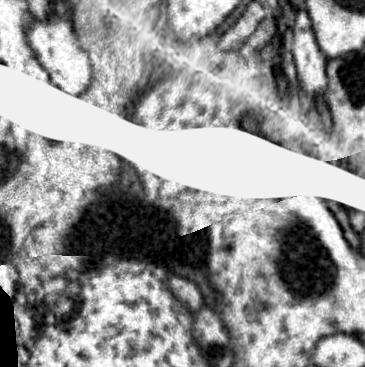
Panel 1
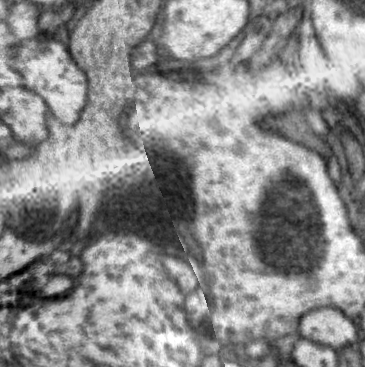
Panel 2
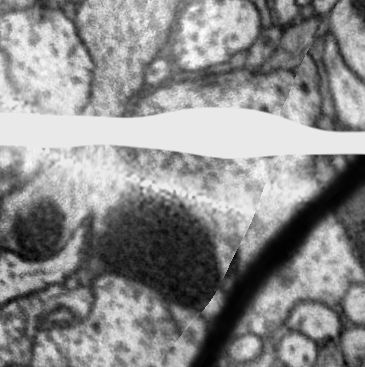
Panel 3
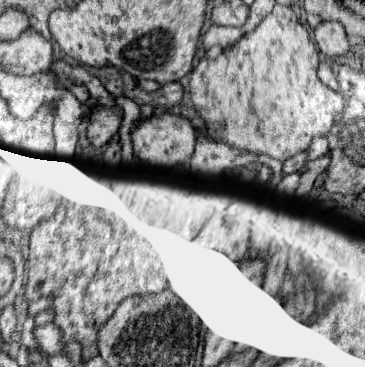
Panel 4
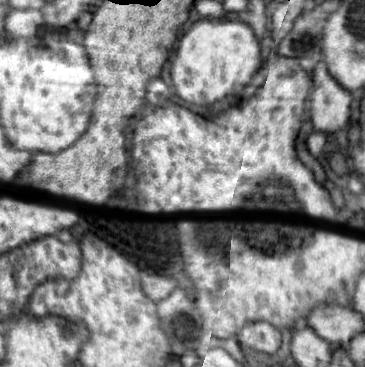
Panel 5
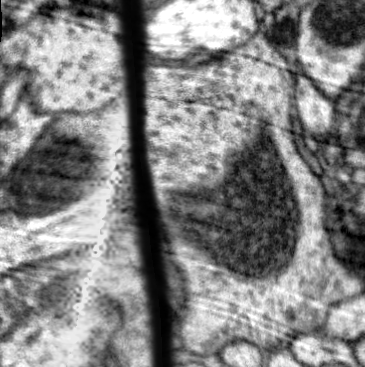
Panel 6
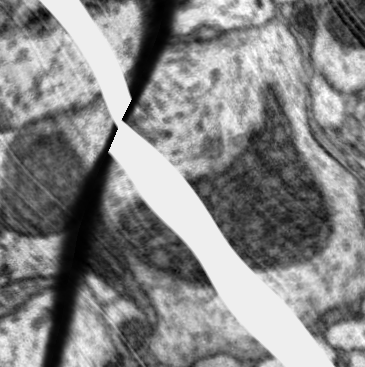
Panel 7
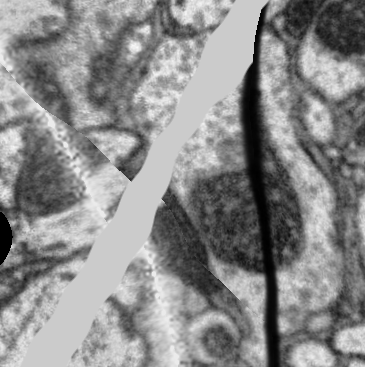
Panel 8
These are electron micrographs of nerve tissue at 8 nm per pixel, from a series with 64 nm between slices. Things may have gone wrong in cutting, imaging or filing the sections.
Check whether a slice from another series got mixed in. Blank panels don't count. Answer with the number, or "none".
4

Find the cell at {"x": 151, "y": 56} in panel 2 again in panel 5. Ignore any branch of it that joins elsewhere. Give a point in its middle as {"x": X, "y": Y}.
{"x": 157, "y": 93}

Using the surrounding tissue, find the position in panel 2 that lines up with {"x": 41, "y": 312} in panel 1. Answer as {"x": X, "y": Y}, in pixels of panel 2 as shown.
{"x": 31, "y": 287}

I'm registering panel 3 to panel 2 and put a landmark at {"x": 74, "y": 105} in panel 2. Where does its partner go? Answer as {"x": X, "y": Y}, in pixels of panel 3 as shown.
{"x": 74, "y": 97}

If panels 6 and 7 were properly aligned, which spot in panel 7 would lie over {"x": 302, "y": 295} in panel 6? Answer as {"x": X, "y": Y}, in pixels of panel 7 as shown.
{"x": 337, "y": 282}

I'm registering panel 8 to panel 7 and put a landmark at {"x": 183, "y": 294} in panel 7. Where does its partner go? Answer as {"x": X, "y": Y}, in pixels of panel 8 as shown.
{"x": 248, "y": 280}

